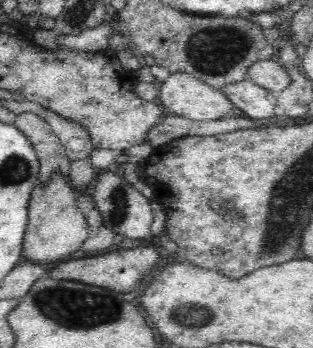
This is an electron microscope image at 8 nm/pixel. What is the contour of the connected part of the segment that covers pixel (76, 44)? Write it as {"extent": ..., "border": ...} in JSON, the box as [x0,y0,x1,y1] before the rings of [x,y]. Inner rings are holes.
{"extent":[52,19,116,51],"border":[[[107,19],[96,28],[86,28],[80,34],[53,35],[52,41],[55,41],[55,44],[70,46],[72,49],[106,51],[112,36],[116,34],[116,28],[114,28],[114,24],[110,24],[110,21],[110,19]]]}

